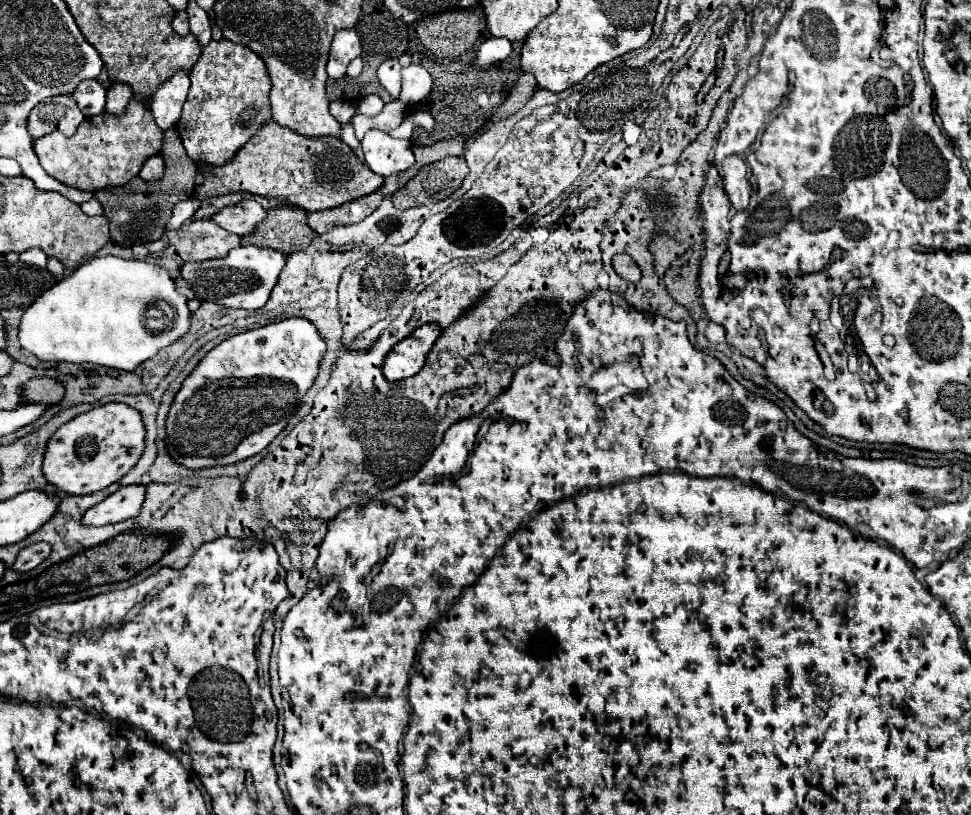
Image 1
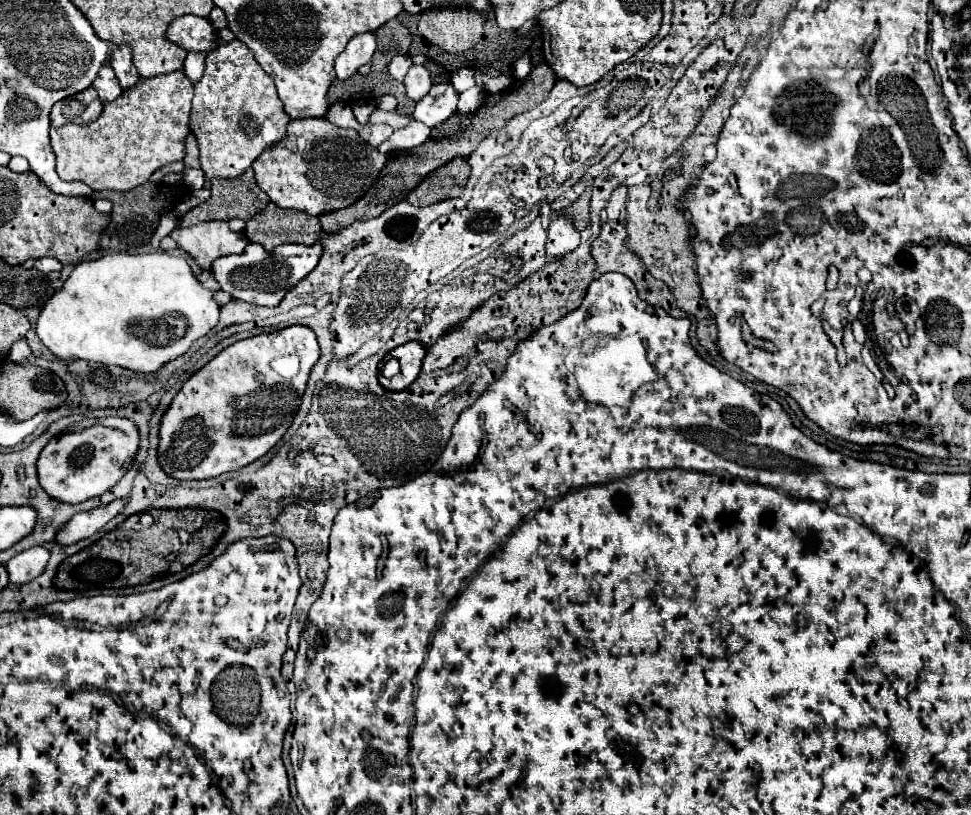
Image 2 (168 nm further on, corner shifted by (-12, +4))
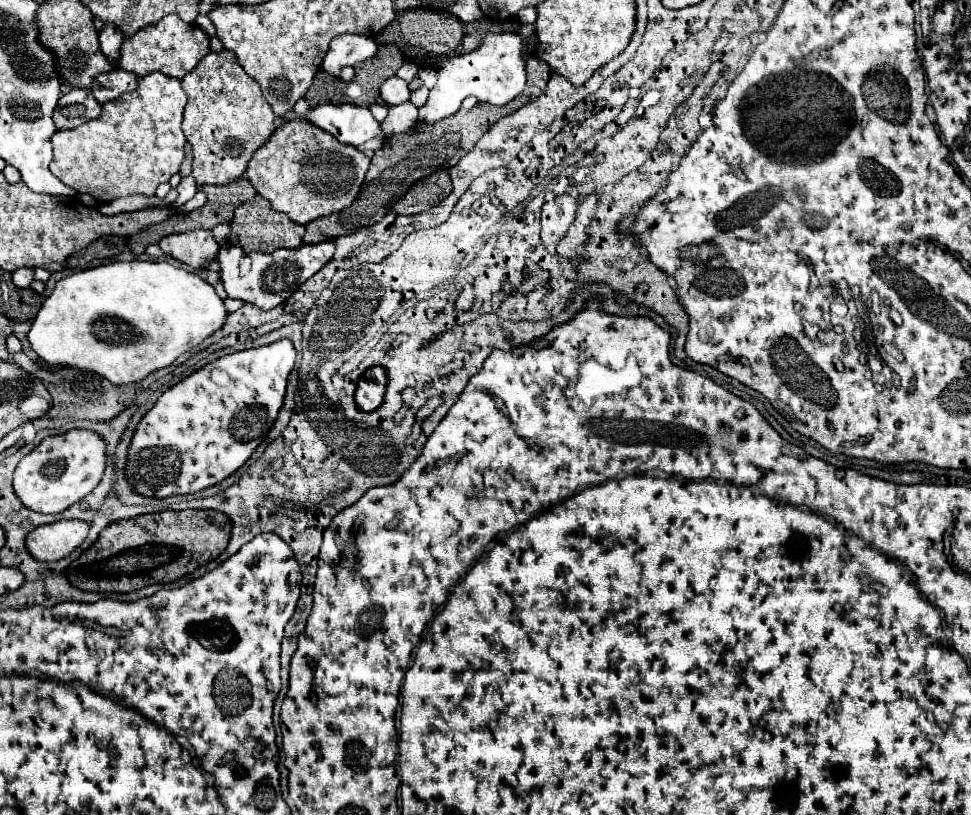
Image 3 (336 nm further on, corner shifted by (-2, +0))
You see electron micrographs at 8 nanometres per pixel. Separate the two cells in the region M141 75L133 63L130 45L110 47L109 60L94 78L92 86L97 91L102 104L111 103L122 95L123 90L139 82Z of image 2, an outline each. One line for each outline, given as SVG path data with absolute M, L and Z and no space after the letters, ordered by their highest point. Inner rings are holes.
M130 45L110 47L108 62L123 90L127 90L133 87L136 82L139 82L141 75L134 66Z
M106 62L106 64L101 67L98 75L96 75L92 82L92 86L96 89L99 99L102 100L102 104L115 101L123 92L123 88L120 86L109 62Z

